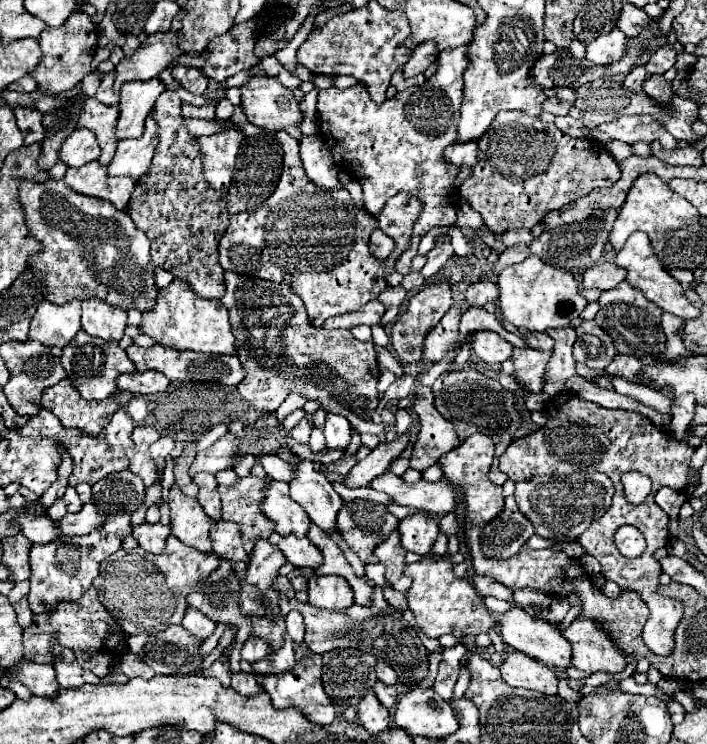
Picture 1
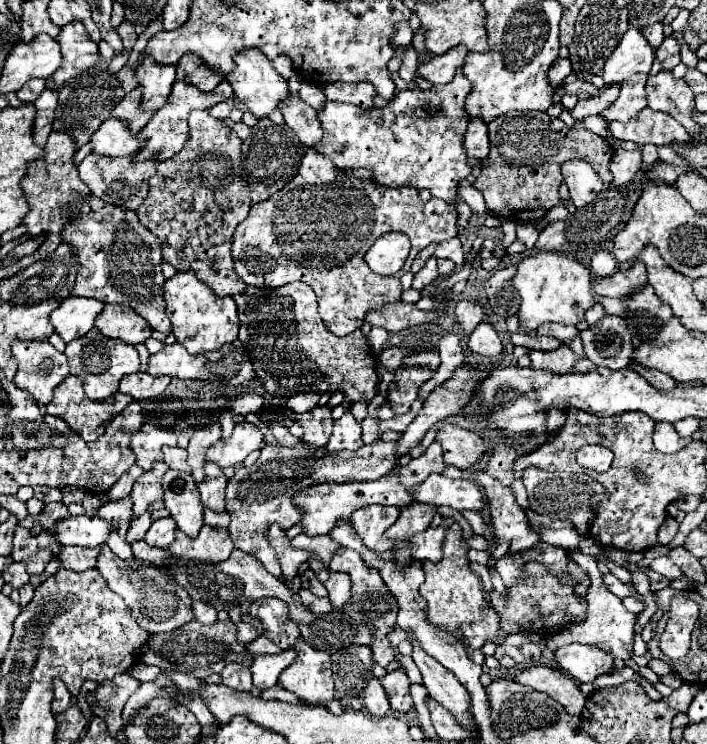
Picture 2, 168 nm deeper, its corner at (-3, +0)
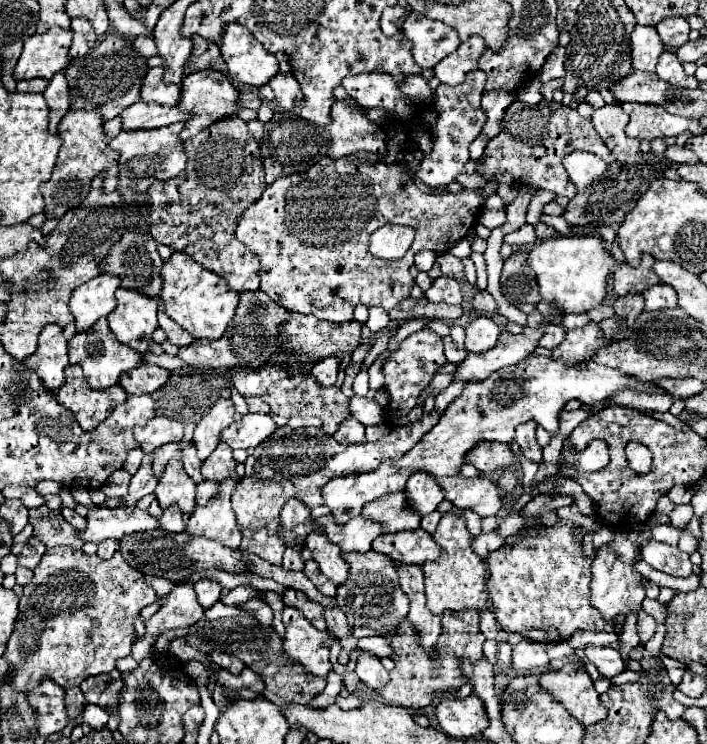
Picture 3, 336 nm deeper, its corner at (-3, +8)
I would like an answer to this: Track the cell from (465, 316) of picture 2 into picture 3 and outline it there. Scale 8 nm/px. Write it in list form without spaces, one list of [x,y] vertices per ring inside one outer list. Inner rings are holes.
[[[477,292],[473,298],[473,308],[481,312],[497,312],[497,304],[489,292]]]

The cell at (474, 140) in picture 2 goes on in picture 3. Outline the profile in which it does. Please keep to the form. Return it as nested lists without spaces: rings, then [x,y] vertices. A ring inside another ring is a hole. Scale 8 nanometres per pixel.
[[[487,92],[481,100],[481,108],[487,114],[487,122],[483,126],[483,134],[487,134],[489,138],[499,134],[501,128],[501,120],[503,120],[503,112],[507,110],[507,106],[511,106],[517,100],[515,92]]]

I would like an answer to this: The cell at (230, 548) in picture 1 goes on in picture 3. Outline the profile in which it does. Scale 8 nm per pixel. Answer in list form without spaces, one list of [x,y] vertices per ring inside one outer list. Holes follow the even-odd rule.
[[[205,480],[205,482],[197,484],[197,498],[195,498],[195,504],[197,504],[197,506],[205,506],[205,504],[213,498],[215,492],[217,492],[217,484],[215,484],[213,480]]]

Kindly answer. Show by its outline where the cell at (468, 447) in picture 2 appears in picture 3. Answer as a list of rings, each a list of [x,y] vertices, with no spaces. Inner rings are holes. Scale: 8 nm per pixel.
[[[481,442],[465,456],[465,460],[471,462],[479,472],[493,472],[517,464],[517,458],[511,452],[509,444],[497,444],[497,442]]]

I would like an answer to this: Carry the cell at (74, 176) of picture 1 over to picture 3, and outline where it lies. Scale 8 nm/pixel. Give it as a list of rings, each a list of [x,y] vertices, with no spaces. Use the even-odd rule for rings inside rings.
[[[185,122],[169,124],[163,128],[153,130],[135,130],[135,132],[121,132],[117,138],[111,140],[111,148],[121,154],[119,158],[119,186],[117,190],[131,188],[147,190],[155,180],[169,180],[179,176],[187,164],[187,154],[183,150],[183,142],[179,142],[179,132],[185,128]]]

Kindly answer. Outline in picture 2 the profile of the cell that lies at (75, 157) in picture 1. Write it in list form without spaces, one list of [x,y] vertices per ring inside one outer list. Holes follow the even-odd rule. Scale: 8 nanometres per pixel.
[[[115,118],[105,120],[91,136],[89,144],[93,146],[93,154],[101,156],[127,156],[139,148],[137,136],[131,136],[127,124]]]

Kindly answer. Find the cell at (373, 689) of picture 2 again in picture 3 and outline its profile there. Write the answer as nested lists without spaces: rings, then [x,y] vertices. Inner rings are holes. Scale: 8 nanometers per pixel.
[[[361,650],[359,652],[359,658],[357,658],[357,668],[355,672],[359,674],[361,682],[369,688],[379,688],[379,686],[385,686],[387,680],[389,680],[389,672],[383,668],[381,660],[377,656],[373,656],[371,652],[365,652]]]

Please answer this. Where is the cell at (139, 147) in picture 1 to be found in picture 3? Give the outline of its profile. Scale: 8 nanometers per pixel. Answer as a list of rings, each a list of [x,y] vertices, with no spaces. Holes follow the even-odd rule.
[[[203,70],[203,72],[195,72],[195,74],[189,74],[183,78],[181,82],[181,88],[183,88],[183,96],[181,96],[181,102],[177,104],[179,108],[183,110],[189,110],[193,112],[193,118],[187,120],[187,126],[185,130],[179,134],[181,140],[187,140],[187,138],[193,138],[195,134],[199,134],[201,130],[205,130],[207,126],[219,122],[219,120],[225,120],[225,118],[231,118],[235,116],[241,106],[239,106],[239,90],[229,82],[229,78],[223,74],[223,72],[215,72],[215,70]]]

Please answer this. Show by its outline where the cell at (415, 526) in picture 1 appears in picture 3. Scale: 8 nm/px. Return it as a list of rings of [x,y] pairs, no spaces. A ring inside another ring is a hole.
[[[423,528],[413,532],[395,532],[395,534],[383,534],[375,538],[373,550],[387,554],[391,560],[397,560],[401,564],[425,564],[429,560],[439,558],[439,544],[433,540],[429,532]]]

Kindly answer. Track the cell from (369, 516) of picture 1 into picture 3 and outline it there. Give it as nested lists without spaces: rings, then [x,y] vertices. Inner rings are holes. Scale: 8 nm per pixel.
[[[395,492],[395,496],[381,496],[379,500],[365,504],[361,516],[381,522],[383,532],[417,530],[421,524],[421,516],[415,516],[415,512],[407,508],[405,492]]]

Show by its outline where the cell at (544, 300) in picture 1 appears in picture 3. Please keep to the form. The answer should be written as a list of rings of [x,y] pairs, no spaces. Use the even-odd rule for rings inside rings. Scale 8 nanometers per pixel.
[[[559,236],[539,242],[529,252],[529,266],[537,274],[539,292],[545,302],[557,302],[571,314],[583,314],[603,302],[607,296],[607,280],[617,266],[605,242],[597,236]]]

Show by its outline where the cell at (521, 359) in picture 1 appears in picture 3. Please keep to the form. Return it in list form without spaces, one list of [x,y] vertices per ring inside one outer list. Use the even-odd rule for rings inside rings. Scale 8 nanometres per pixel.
[[[589,322],[583,328],[569,330],[565,336],[565,342],[553,350],[553,358],[555,360],[587,360],[601,346],[607,346],[607,338],[595,322]]]

